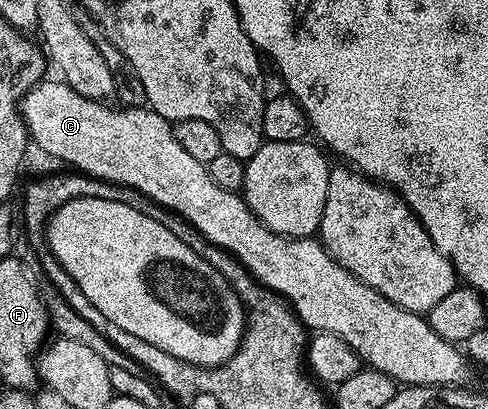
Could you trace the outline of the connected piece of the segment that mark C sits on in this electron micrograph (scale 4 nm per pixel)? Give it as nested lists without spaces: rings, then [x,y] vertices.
[[[41,80],[37,86],[20,101],[20,115],[28,129],[33,147],[52,158],[69,162],[73,171],[87,174],[90,178],[101,178],[116,186],[129,186],[137,195],[157,202],[185,218],[203,238],[210,239],[215,246],[221,246],[234,255],[252,274],[261,286],[279,294],[293,310],[297,318],[312,332],[333,334],[344,341],[365,367],[382,372],[398,384],[410,386],[460,386],[468,378],[470,363],[459,345],[442,340],[434,328],[430,328],[427,317],[415,314],[382,296],[374,288],[358,280],[342,264],[338,264],[315,237],[287,238],[266,228],[256,219],[252,209],[244,203],[243,197],[235,190],[218,188],[210,180],[208,167],[193,160],[182,149],[182,144],[172,134],[173,123],[167,122],[158,112],[150,108],[119,108],[111,110],[103,101],[88,99],[79,95],[63,80],[48,82]]]

